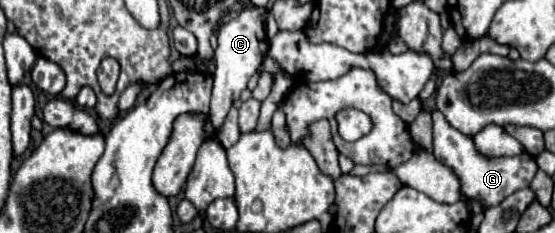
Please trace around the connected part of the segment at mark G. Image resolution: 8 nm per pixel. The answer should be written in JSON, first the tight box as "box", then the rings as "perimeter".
{"box":[433,110,537,208],"perimeter":[[[439,110],[433,112],[433,156],[441,164],[449,166],[453,170],[453,174],[457,174],[457,178],[461,182],[461,194],[467,200],[479,202],[483,208],[497,206],[501,200],[505,200],[513,192],[517,192],[521,188],[527,188],[529,182],[533,180],[535,172],[537,172],[535,158],[527,152],[523,152],[519,156],[501,156],[501,158],[483,156],[475,148],[471,138],[463,136],[459,130],[451,128],[445,122],[445,118]]]}

